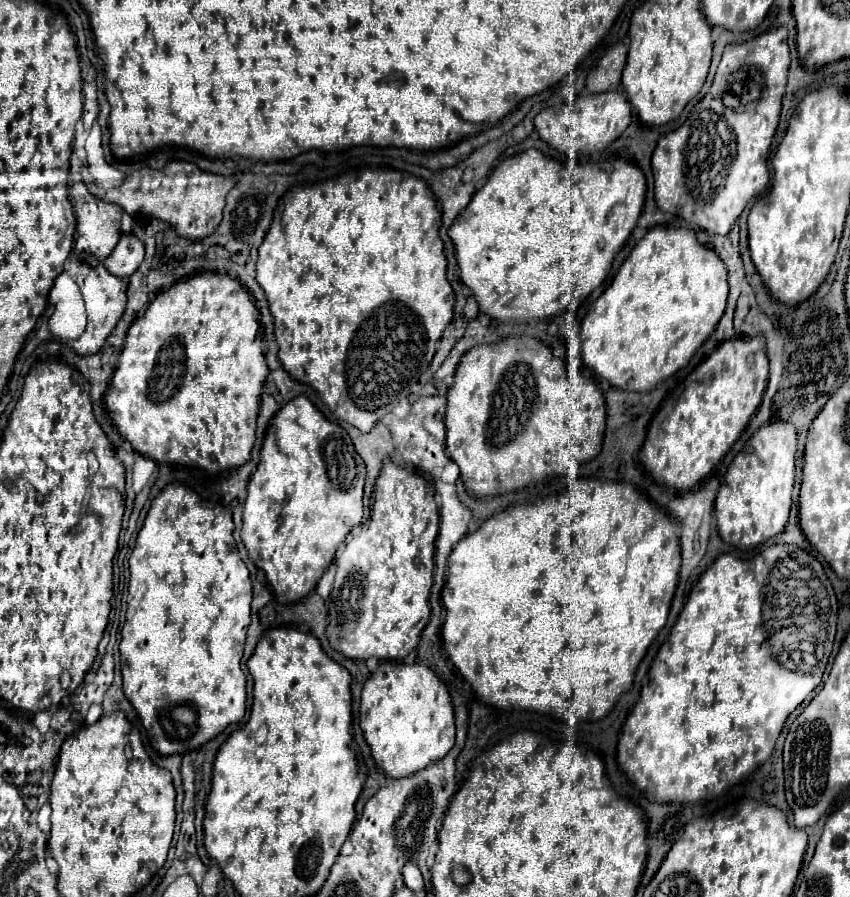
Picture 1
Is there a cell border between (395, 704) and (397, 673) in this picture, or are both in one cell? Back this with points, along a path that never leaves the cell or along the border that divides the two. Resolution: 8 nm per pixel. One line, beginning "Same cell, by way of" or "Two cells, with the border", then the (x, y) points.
Same cell, by way of (408, 684)

